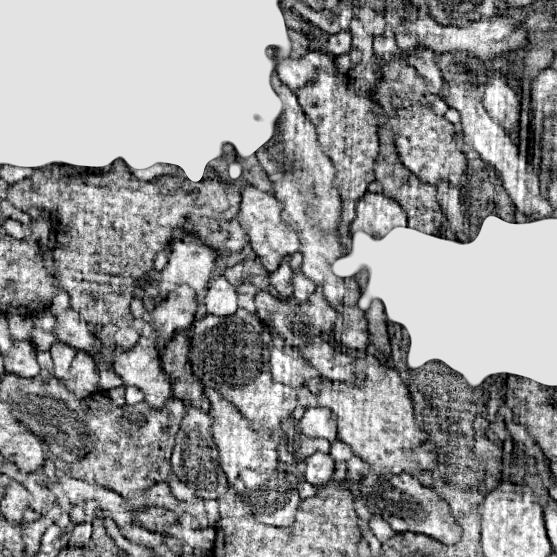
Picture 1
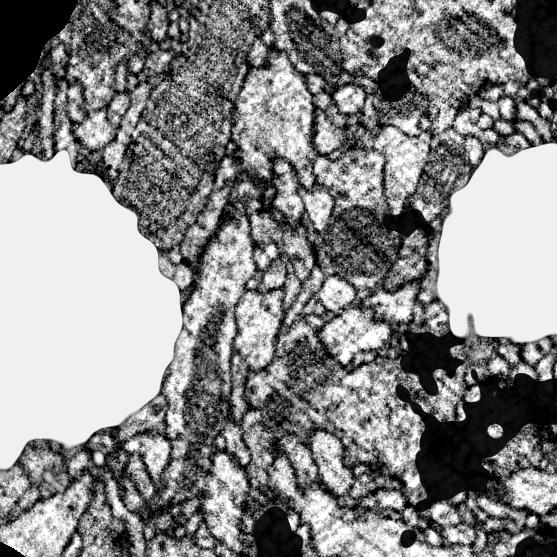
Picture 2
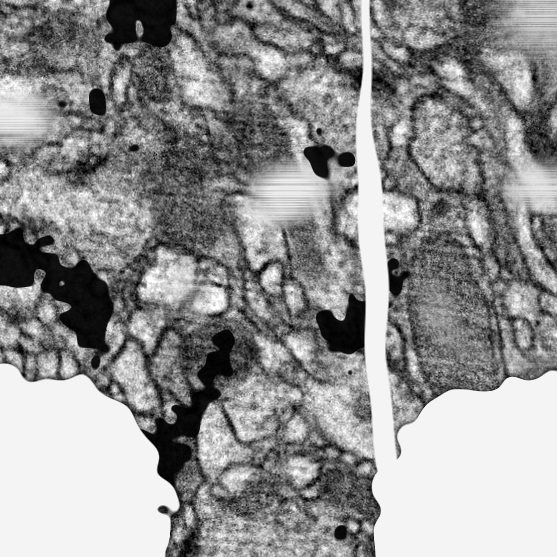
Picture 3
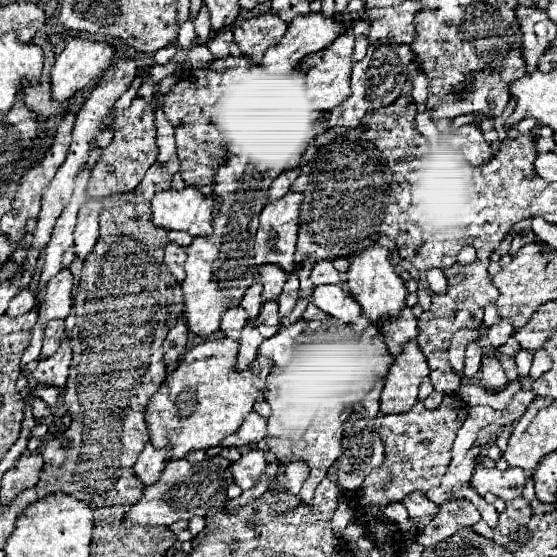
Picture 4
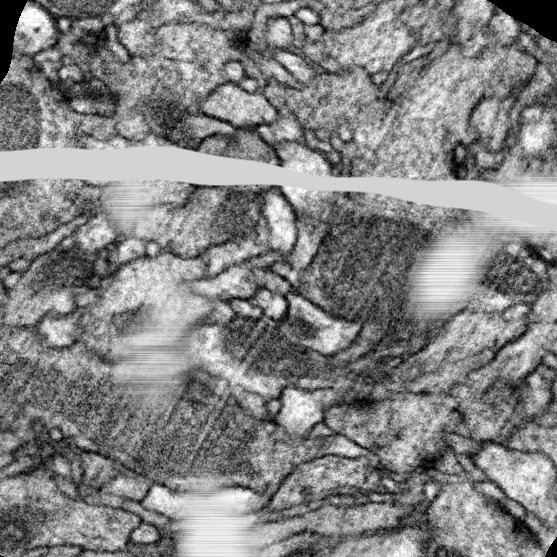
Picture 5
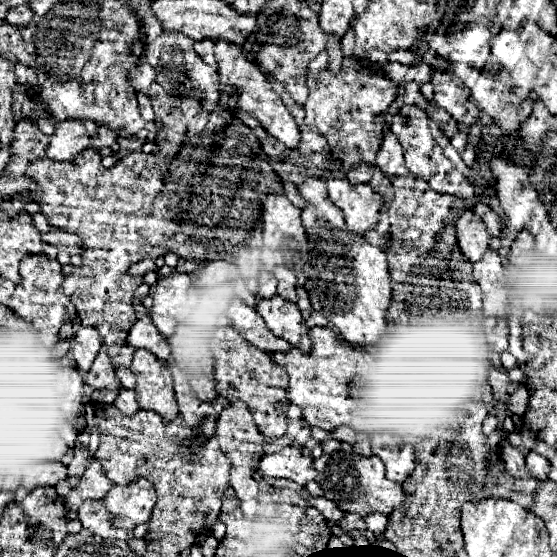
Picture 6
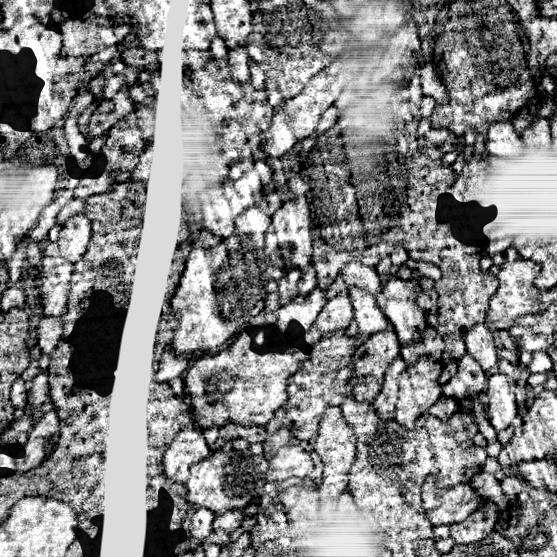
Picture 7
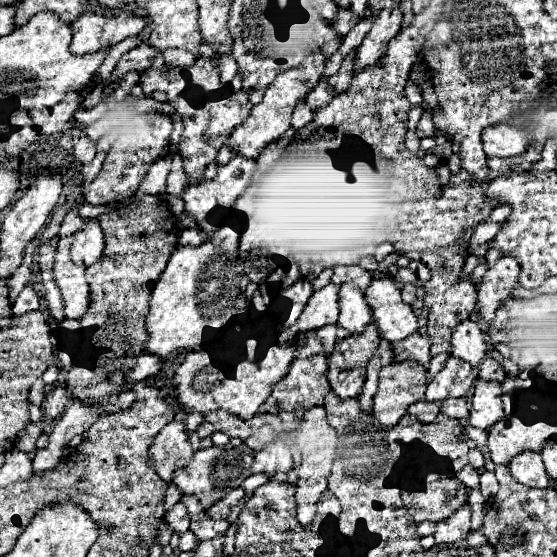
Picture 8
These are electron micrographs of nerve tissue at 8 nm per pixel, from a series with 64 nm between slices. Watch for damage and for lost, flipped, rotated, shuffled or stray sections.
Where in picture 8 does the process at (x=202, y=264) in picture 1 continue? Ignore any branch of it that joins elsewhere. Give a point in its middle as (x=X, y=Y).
(x=394, y=320)

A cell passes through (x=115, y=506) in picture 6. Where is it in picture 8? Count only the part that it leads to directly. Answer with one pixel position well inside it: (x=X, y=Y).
(x=434, y=501)

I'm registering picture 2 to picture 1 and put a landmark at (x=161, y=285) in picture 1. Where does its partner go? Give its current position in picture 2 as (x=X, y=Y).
(x=381, y=337)

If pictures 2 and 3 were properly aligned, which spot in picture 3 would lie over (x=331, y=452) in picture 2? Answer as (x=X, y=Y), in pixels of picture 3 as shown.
(x=121, y=162)

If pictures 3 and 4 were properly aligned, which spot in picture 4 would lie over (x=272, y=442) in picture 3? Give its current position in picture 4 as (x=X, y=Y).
(x=270, y=441)

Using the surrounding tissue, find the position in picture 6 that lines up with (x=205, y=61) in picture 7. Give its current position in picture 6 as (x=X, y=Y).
(x=362, y=59)

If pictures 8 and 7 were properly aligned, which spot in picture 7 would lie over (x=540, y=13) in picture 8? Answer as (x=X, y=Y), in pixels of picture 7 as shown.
(x=545, y=14)

